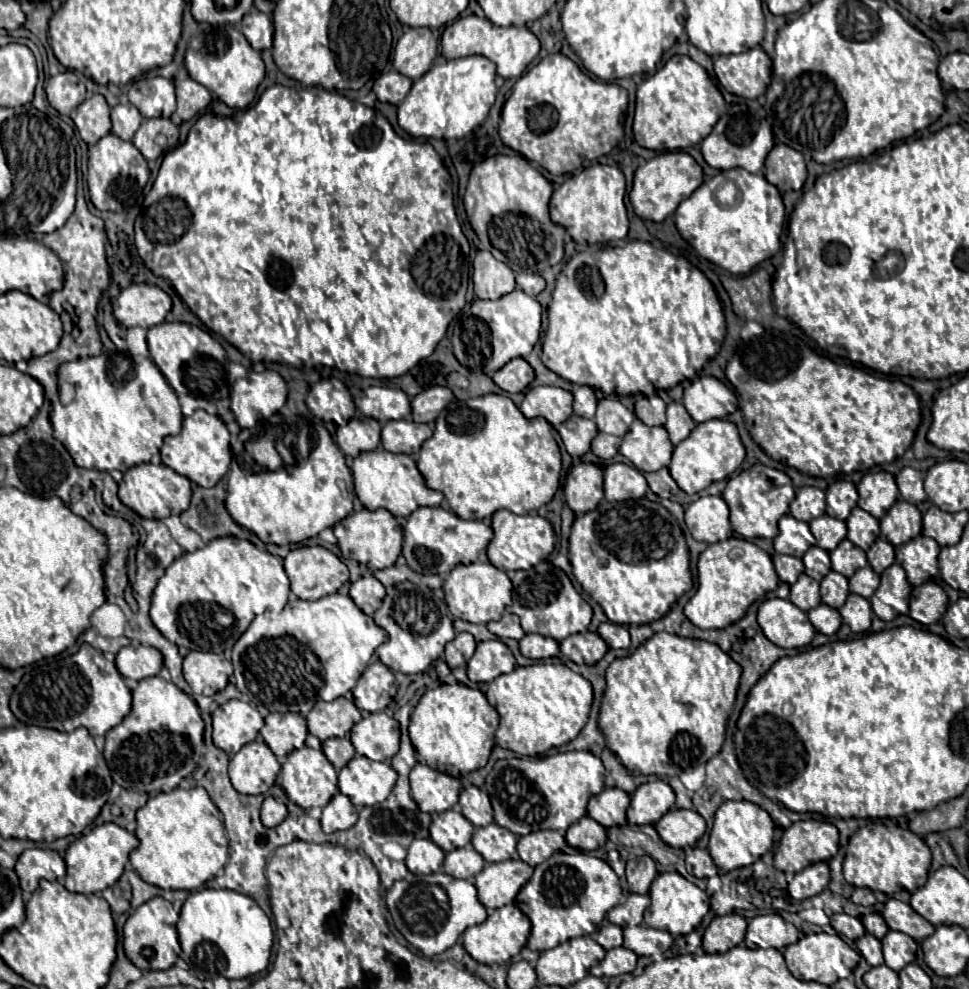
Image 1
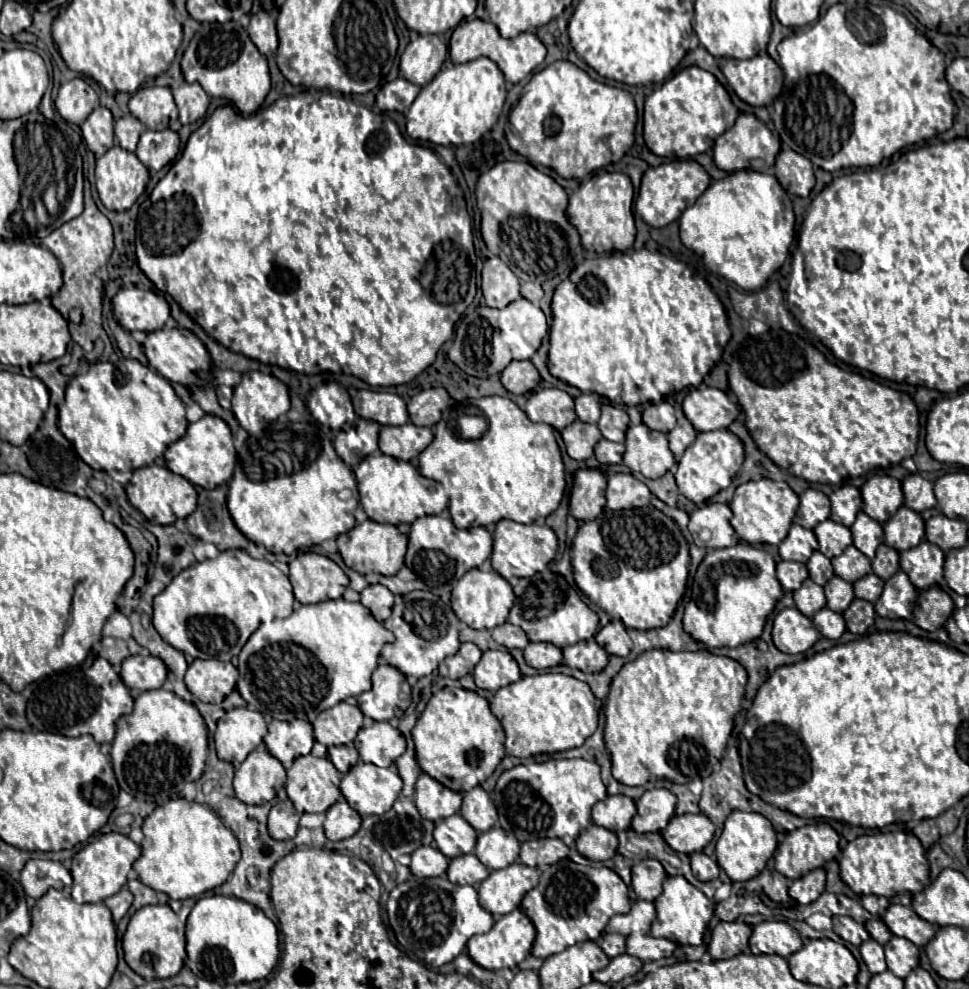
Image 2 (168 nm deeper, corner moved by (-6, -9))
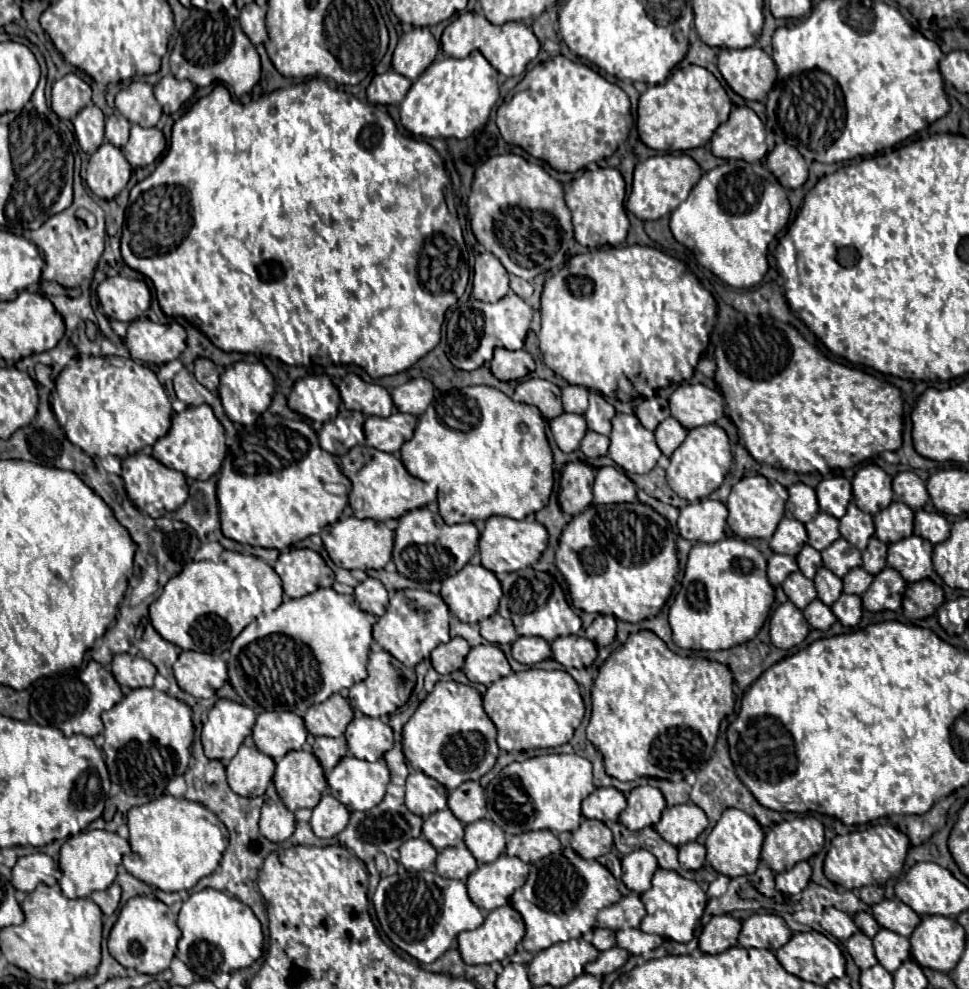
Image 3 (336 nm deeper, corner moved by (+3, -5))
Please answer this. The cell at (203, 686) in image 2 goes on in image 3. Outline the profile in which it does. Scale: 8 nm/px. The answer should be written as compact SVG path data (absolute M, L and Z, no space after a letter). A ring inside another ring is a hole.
M182 651L174 663L178 687L192 697L212 697L228 679L226 663L218 655Z

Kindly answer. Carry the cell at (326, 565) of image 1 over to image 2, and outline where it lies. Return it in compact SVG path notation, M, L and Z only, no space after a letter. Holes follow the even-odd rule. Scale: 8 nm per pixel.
M301 553L289 563L289 579L295 599L303 605L339 599L349 587L349 577L329 557Z

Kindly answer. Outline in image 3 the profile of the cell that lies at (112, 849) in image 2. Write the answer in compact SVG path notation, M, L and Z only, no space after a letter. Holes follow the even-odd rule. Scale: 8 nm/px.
M84 831L78 837L70 837L62 849L60 849L60 870L62 877L59 880L63 894L70 898L90 897L94 891L102 891L110 887L116 879L116 869L124 857L124 853L130 851L130 845L126 839L118 837L110 831Z

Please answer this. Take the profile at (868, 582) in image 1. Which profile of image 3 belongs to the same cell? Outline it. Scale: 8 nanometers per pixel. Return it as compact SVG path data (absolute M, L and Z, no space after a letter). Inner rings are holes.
M856 567L856 569L852 569L850 573L846 573L844 575L844 593L854 593L854 595L862 595L868 587L870 587L870 583L872 583L872 575L868 573L868 571L864 571L862 567Z

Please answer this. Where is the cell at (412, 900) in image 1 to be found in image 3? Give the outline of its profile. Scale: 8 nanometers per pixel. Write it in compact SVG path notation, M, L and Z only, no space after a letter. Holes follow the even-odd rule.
M398 871L396 875L384 877L378 883L378 889L372 897L374 909L376 909L376 917L380 921L382 931L388 935L388 939L398 945L402 951L406 951L408 955L412 955L414 959L418 959L420 963L432 963L436 961L444 951L448 951L450 943L456 939L456 935L460 931L470 931L482 925L484 915L478 907L474 907L474 903L470 901L468 893L466 893L466 885L462 881L456 879L444 879L438 873L432 871Z

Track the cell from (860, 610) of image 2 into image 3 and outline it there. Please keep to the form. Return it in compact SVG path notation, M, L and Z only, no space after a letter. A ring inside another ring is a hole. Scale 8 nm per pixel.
M842 593L840 599L832 605L832 611L844 627L856 627L862 617L862 601L858 595Z

